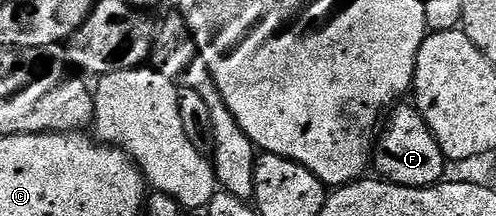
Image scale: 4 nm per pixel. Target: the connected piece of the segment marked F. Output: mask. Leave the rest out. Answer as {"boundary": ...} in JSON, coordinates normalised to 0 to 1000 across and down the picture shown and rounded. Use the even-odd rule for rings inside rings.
{"boundary":[[[819,477],[804,481],[784,528],[784,542],[788,532],[786,565],[782,542],[776,565],[778,602],[774,579],[760,639],[750,764],[756,787],[762,778],[760,815],[784,838],[790,856],[853,875],[865,856],[885,852],[901,815],[903,750],[891,708],[887,662],[879,662],[863,569],[843,528],[841,500],[821,486]]]}

